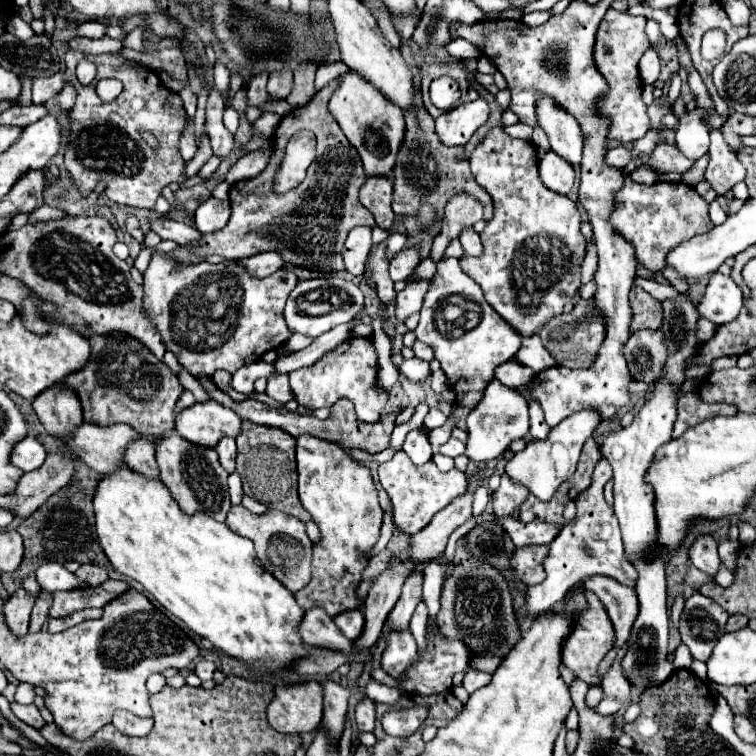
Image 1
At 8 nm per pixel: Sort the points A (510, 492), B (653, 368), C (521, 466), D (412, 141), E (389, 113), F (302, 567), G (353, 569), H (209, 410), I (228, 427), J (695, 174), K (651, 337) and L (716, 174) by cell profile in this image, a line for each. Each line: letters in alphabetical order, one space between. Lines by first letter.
A
B K
C
D
E
F
G
H I
J
L

